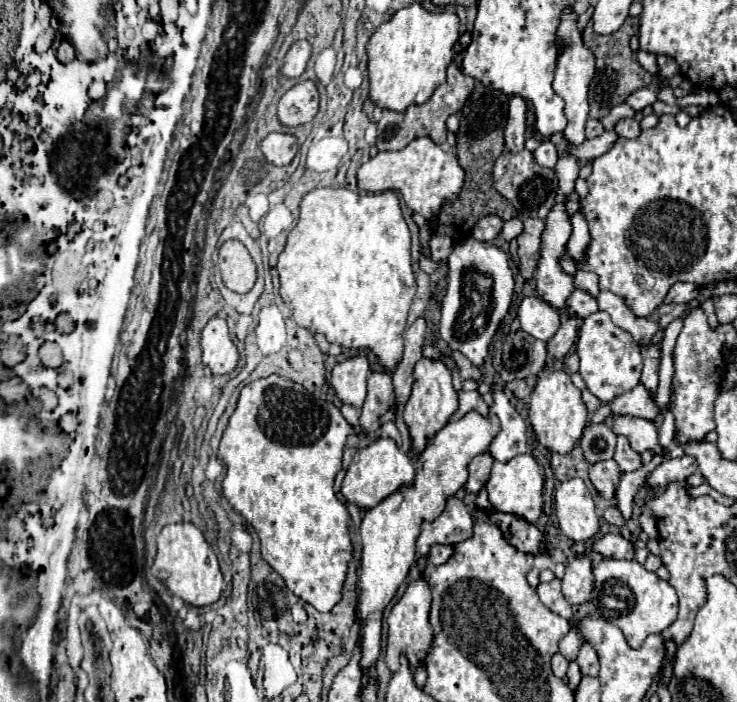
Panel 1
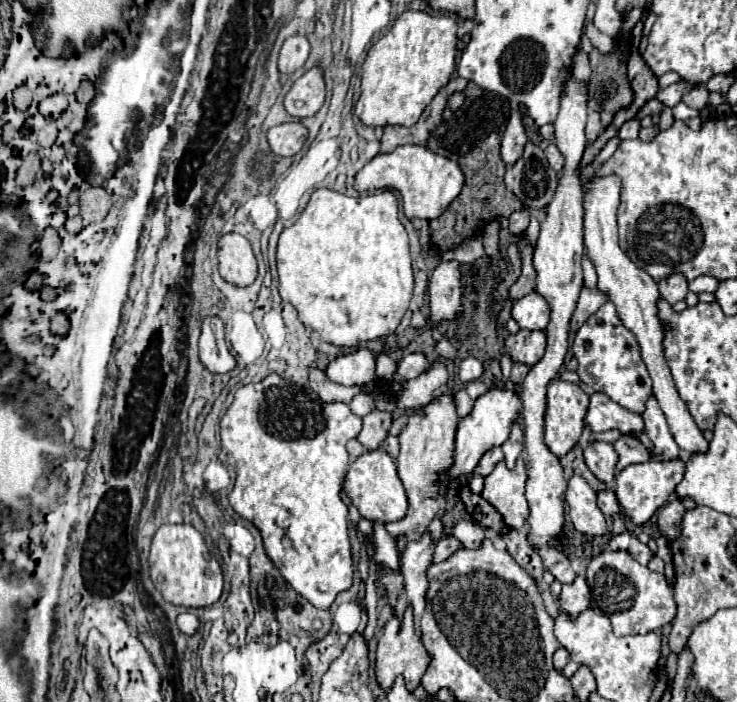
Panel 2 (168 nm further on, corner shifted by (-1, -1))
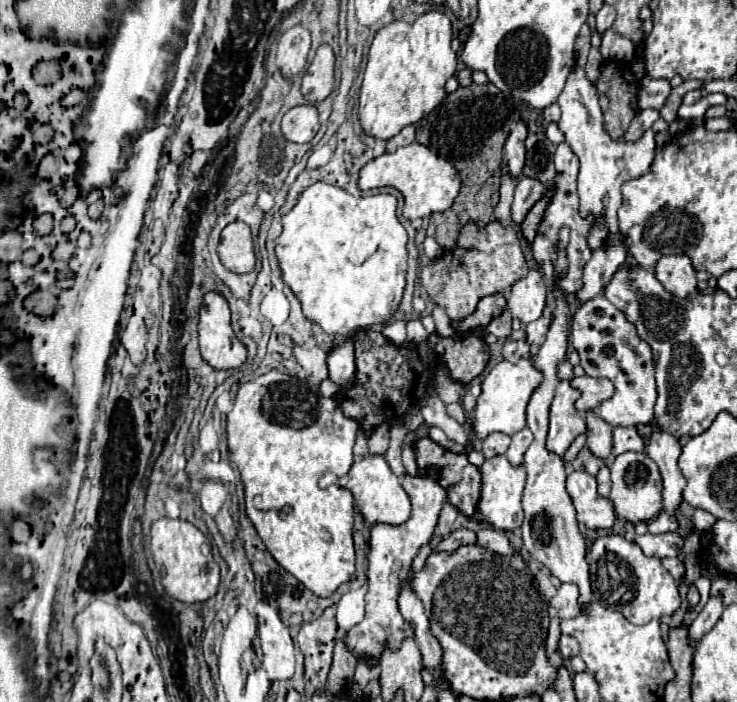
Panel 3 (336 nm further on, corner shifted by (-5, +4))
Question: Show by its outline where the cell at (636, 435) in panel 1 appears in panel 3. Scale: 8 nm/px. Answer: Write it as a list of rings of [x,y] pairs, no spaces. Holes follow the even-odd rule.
[[[585,375],[585,377],[575,377],[571,385],[581,391],[581,397],[575,403],[579,413],[595,411],[597,405],[601,405],[601,401],[613,397],[613,383],[609,379],[593,379]]]

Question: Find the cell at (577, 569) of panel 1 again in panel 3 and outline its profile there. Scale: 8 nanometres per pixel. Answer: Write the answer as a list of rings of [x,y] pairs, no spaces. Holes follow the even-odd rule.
[[[563,583],[557,591],[557,595],[551,599],[551,605],[557,609],[561,619],[573,619],[581,613],[581,605],[579,605],[579,593],[577,593],[577,585],[573,583]]]

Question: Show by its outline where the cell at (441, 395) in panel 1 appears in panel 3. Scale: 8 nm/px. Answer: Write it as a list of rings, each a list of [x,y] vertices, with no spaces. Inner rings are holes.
[[[429,467],[425,475],[409,475],[405,473],[401,477],[401,485],[407,491],[413,511],[409,521],[401,525],[387,525],[387,523],[377,523],[371,527],[371,539],[369,539],[369,589],[367,589],[367,613],[361,623],[357,623],[349,633],[347,633],[347,647],[355,653],[355,657],[363,657],[369,663],[373,663],[373,655],[381,655],[385,643],[397,651],[401,647],[401,641],[409,635],[413,635],[411,625],[401,617],[399,611],[399,585],[407,577],[407,571],[411,567],[411,561],[419,553],[421,545],[431,541],[431,535],[435,531],[439,513],[443,509],[443,503],[447,501],[447,493],[439,483],[439,473],[441,469]]]

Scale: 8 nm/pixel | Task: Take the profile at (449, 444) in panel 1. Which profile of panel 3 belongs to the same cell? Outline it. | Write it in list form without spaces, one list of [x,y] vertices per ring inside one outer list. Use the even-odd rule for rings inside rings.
[[[521,359],[519,363],[501,361],[497,363],[483,379],[481,383],[481,395],[477,397],[477,407],[473,415],[473,431],[479,439],[489,437],[489,433],[503,431],[507,435],[513,435],[525,427],[525,407],[529,403],[529,397],[533,389],[541,383],[543,375],[531,365],[531,359]]]

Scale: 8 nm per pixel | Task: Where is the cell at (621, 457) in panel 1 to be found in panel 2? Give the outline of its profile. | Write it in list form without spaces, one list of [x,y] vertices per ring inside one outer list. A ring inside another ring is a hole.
[[[621,436],[613,446],[615,446],[617,454],[619,454],[617,472],[621,472],[629,464],[647,462],[651,458],[649,456],[649,450],[641,442],[637,442],[637,438],[633,438],[633,436]]]

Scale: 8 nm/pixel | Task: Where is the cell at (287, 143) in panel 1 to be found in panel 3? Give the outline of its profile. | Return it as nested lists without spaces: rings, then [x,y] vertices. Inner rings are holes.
[[[301,105],[301,107],[289,109],[281,121],[281,131],[283,131],[283,137],[291,143],[311,141],[319,131],[317,109],[313,105]]]

